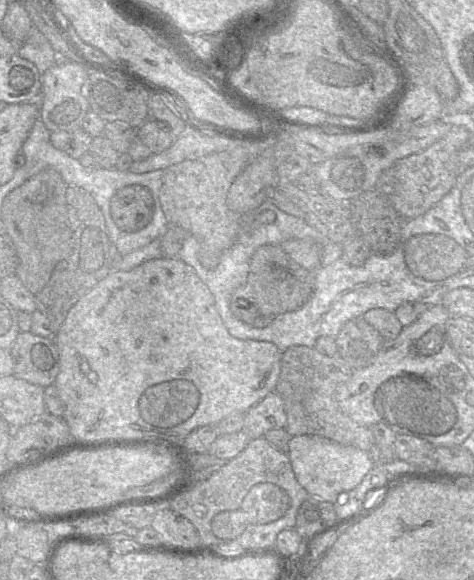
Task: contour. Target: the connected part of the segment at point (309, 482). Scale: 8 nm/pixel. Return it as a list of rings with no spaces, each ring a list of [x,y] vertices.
[[[317,435],[292,436],[287,455],[297,481],[308,494],[332,503],[340,493],[358,486],[375,466],[364,450],[353,445],[342,445]]]

